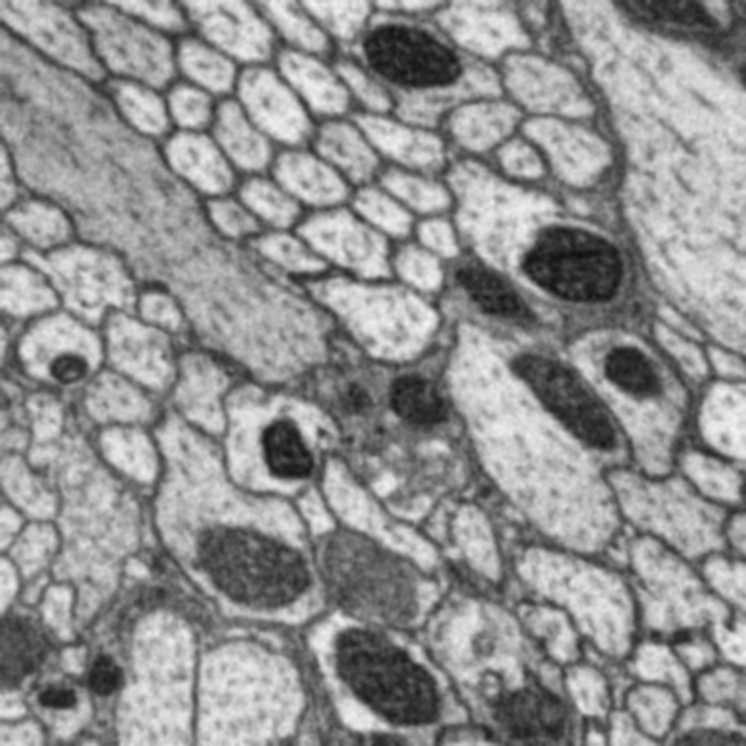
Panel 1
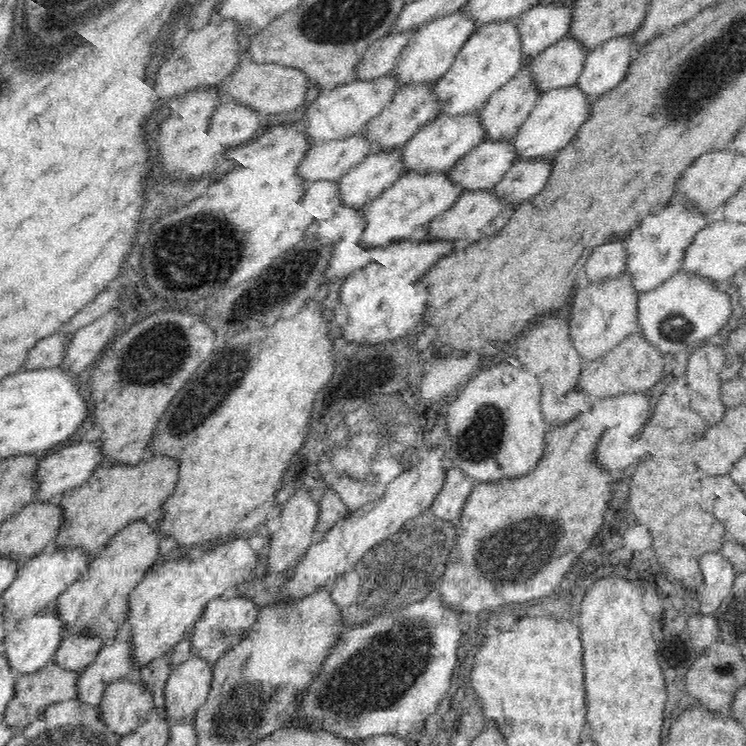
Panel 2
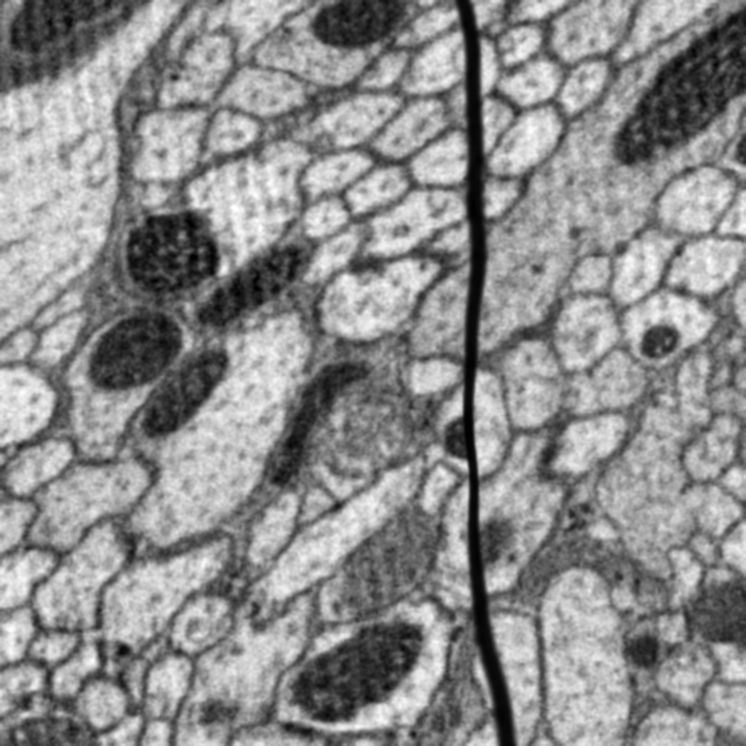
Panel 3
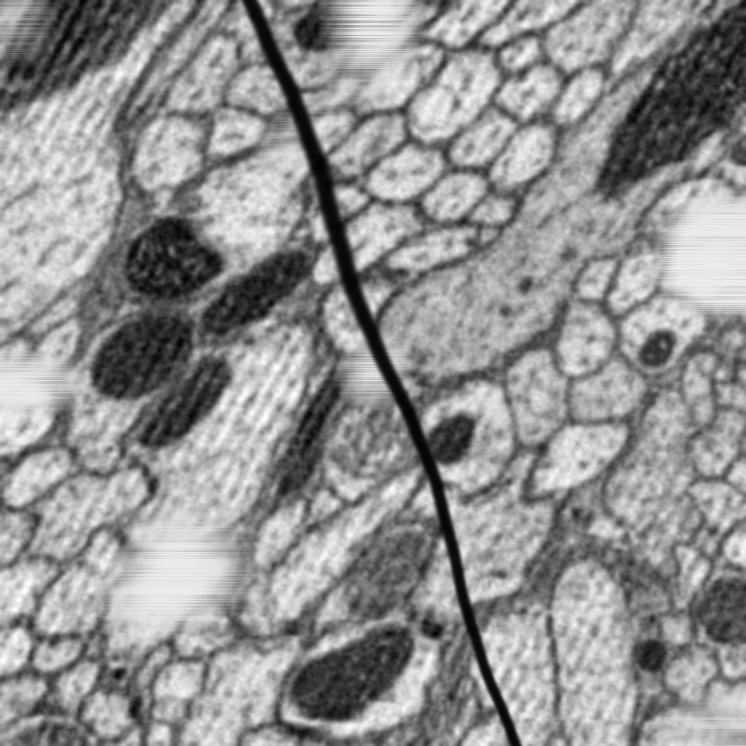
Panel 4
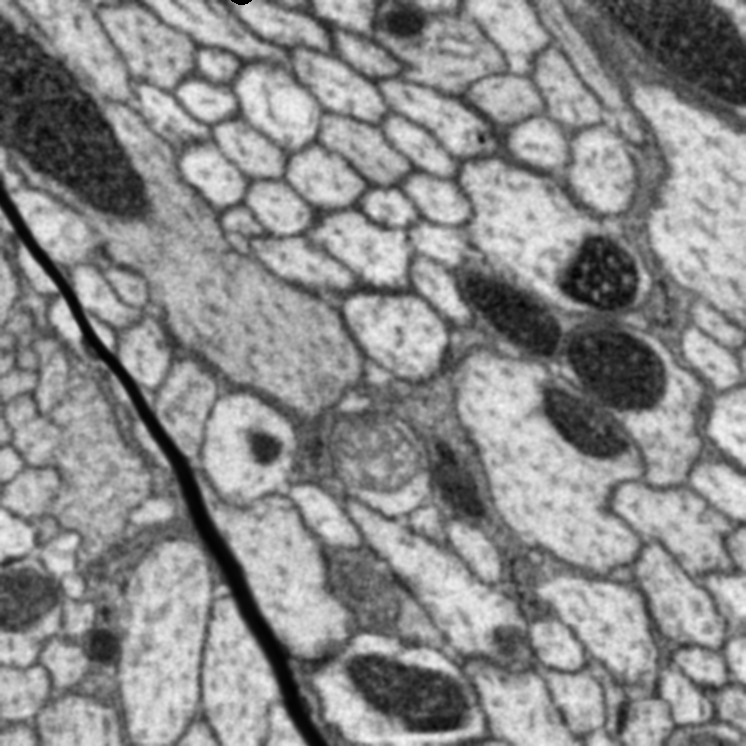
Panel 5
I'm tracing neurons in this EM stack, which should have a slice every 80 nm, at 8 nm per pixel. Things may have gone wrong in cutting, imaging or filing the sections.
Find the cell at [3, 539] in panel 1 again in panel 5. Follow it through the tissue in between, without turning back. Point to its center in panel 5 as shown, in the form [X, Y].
[3, 464]

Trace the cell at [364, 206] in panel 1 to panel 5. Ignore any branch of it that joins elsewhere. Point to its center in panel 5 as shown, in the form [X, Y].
[390, 209]

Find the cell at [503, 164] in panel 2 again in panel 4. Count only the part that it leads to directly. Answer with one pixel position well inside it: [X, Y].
[449, 203]

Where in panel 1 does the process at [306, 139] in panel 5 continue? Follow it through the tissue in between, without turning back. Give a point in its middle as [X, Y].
[271, 106]

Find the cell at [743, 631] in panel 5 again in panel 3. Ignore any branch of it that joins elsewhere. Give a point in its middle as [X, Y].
[8, 586]

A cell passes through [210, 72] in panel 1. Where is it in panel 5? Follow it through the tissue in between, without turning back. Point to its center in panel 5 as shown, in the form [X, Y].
[214, 65]

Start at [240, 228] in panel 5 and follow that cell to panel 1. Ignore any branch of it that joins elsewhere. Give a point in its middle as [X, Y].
[236, 224]

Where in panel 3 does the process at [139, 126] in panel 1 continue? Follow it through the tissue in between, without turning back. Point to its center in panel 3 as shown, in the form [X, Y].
[583, 85]

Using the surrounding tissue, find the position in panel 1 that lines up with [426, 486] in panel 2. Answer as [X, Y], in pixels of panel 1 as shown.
[349, 504]

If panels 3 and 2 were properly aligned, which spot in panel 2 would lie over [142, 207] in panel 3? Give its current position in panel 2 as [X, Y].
[151, 218]

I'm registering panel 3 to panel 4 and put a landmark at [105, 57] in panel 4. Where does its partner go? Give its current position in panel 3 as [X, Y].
[92, 58]

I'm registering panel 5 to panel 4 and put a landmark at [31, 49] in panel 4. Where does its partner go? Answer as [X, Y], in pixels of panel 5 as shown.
[724, 55]

